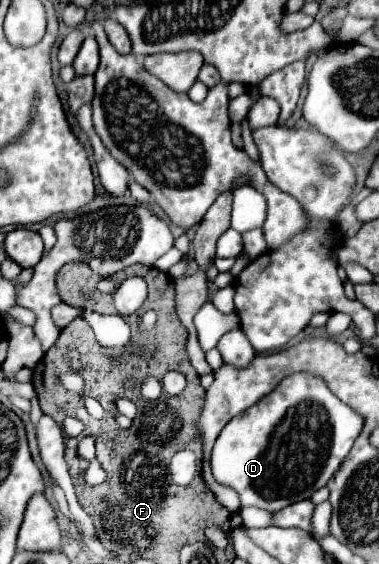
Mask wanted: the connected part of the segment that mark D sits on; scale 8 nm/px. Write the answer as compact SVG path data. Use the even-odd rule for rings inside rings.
M309 373L289 375L273 393L269 393L269 397L263 397L257 405L249 407L243 415L237 415L225 425L211 453L211 471L217 483L239 493L243 507L253 505L259 509L277 511L291 503L309 499L317 489L325 487L347 457L361 429L363 417L339 401L319 377Z

